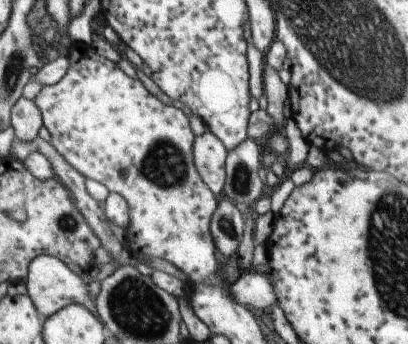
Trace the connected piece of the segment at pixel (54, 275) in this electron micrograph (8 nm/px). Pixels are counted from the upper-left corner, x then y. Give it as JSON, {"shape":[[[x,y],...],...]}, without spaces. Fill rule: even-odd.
{"shape":[[[52,255],[34,257],[28,263],[23,283],[40,318],[46,318],[63,306],[72,303],[84,305],[92,312],[95,310],[95,306],[90,301],[87,286],[83,284],[80,276],[74,274],[63,262],[60,262],[60,259]]]}

